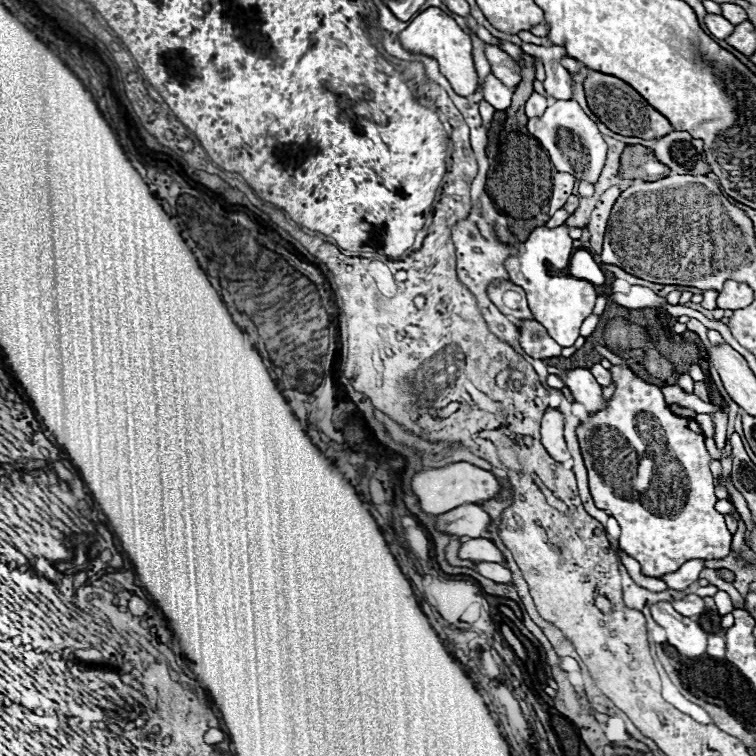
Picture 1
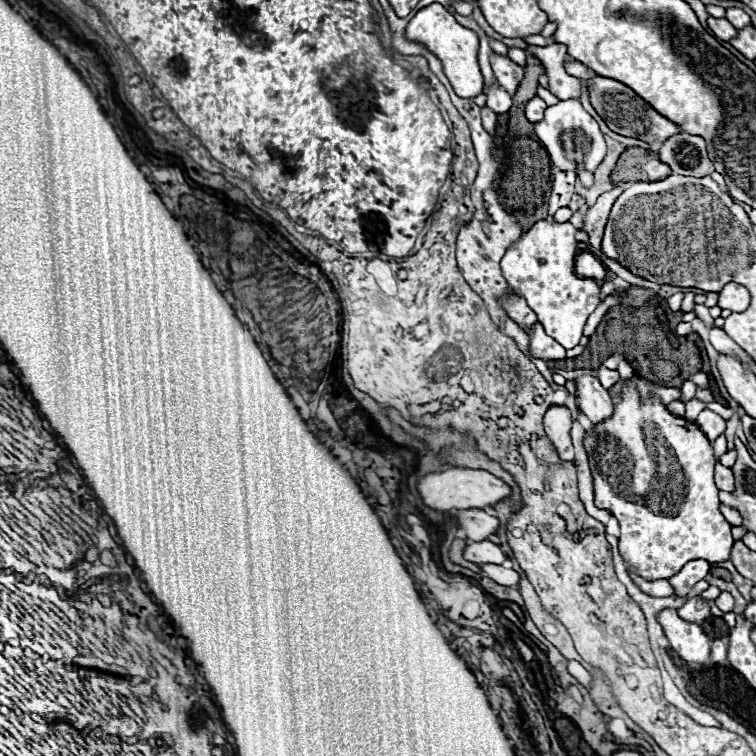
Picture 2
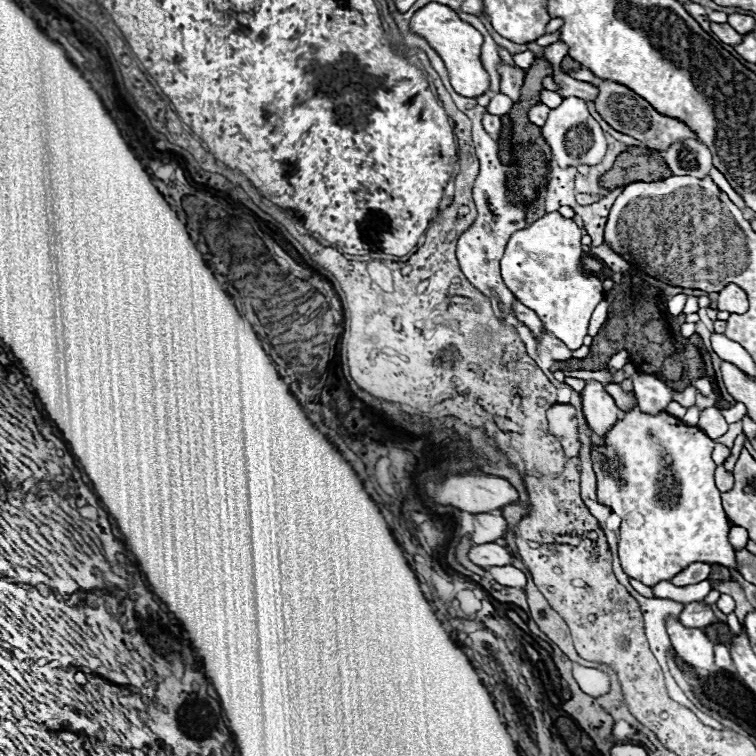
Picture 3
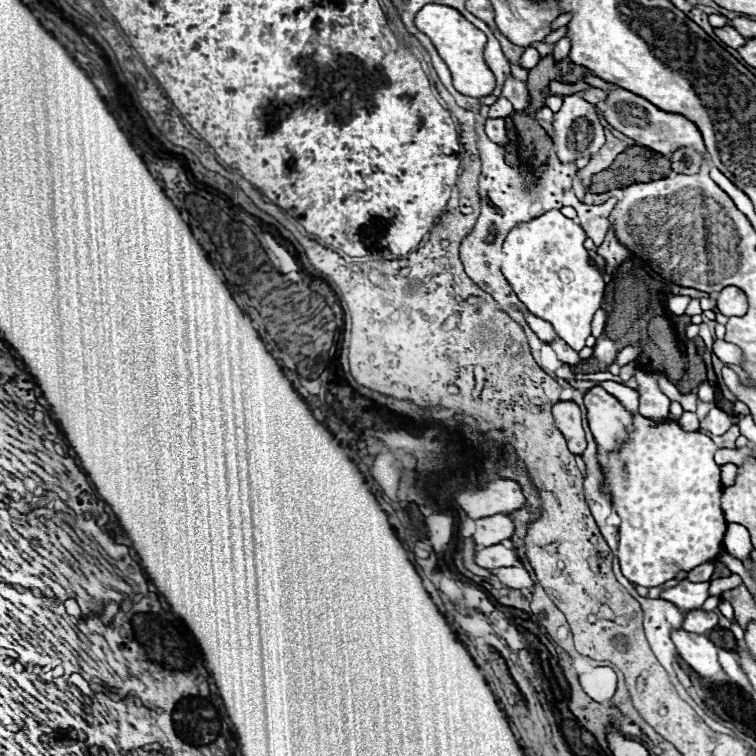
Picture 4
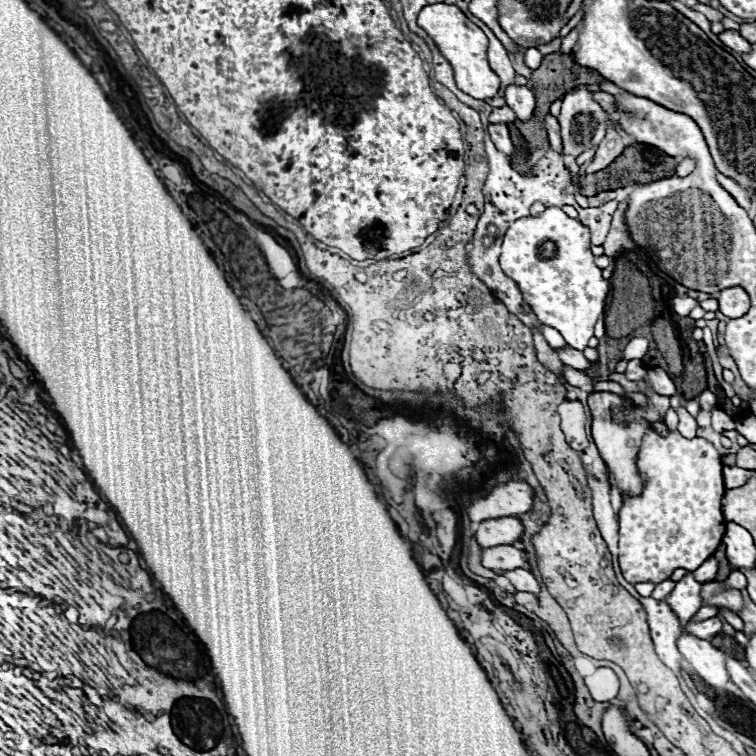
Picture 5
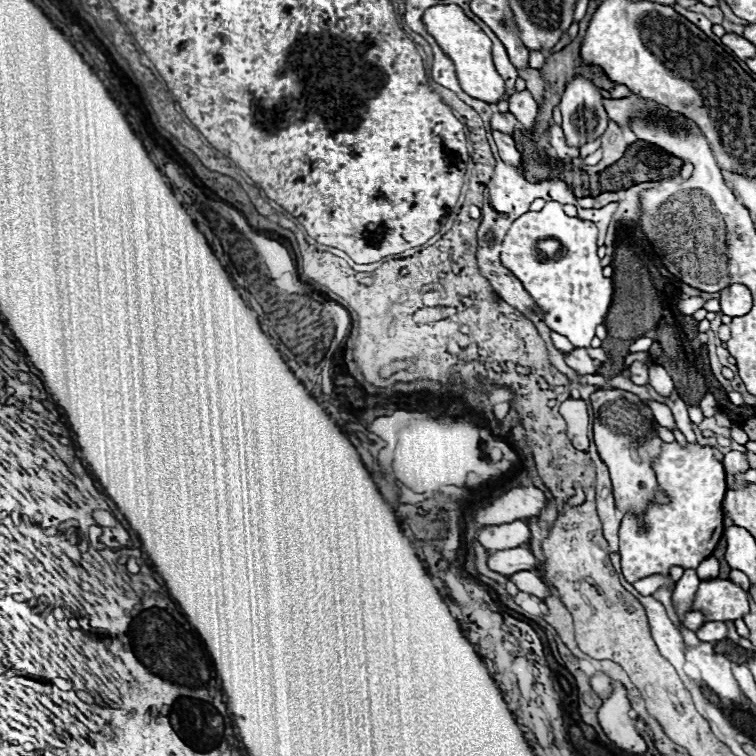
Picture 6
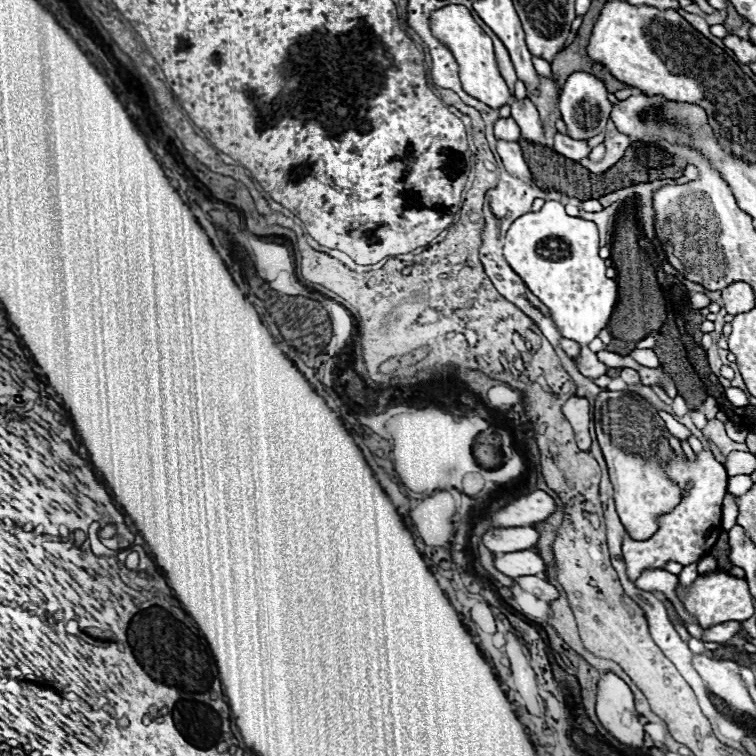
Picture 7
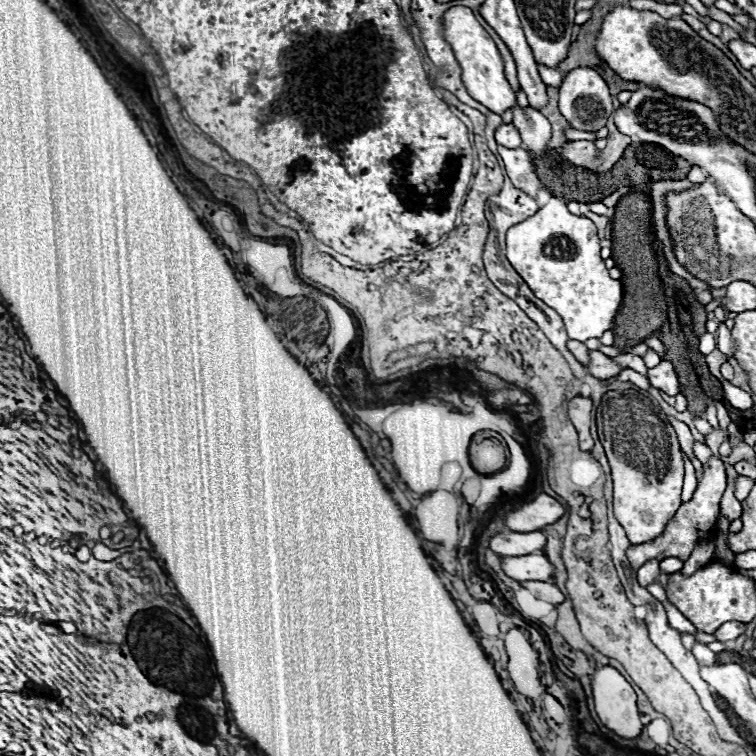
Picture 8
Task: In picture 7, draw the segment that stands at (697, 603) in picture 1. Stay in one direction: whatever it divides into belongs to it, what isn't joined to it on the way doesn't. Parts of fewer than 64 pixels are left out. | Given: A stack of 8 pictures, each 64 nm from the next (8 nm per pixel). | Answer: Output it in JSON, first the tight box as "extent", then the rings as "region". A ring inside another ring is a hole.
{"extent":[702,620,740,644],"region":[[[730,620],[730,622],[722,622],[722,624],[716,624],[716,626],[706,628],[702,640],[704,640],[704,642],[724,644],[724,642],[728,642],[728,636],[732,638],[738,630],[740,630],[740,624],[736,624],[736,622],[732,622],[732,620]]]}

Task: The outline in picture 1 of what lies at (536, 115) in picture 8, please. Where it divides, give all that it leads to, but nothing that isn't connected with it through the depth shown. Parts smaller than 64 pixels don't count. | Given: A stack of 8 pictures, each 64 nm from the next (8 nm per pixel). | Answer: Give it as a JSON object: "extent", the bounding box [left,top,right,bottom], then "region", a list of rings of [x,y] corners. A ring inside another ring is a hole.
{"extent":[484,44,520,88],"region":[[[486,44],[484,54],[492,66],[492,74],[500,80],[504,80],[504,84],[508,84],[508,88],[514,88],[520,82],[520,66],[514,58],[510,58],[502,48]]]}

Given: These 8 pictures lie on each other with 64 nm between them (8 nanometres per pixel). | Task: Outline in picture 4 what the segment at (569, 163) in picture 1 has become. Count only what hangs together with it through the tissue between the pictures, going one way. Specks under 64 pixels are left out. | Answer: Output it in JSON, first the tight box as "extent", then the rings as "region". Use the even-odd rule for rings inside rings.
{"extent":[554,94,606,164],"region":[[[572,94],[572,96],[564,96],[564,104],[562,108],[554,114],[554,148],[558,154],[558,160],[562,164],[574,162],[578,158],[594,158],[600,148],[604,146],[606,138],[604,138],[604,128],[598,122],[598,114],[594,112],[594,106],[590,102],[586,102],[584,98]]]}

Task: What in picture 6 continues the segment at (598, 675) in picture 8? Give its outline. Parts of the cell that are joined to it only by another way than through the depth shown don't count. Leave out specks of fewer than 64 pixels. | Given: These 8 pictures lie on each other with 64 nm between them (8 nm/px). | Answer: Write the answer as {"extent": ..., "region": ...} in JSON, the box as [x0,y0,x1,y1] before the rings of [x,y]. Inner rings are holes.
{"extent":[598,684,646,754],"region":[[[622,684],[614,686],[612,696],[602,702],[598,720],[608,740],[614,742],[620,750],[630,754],[646,752],[646,742],[638,734],[636,722],[630,718],[630,702],[626,698],[626,690]]]}

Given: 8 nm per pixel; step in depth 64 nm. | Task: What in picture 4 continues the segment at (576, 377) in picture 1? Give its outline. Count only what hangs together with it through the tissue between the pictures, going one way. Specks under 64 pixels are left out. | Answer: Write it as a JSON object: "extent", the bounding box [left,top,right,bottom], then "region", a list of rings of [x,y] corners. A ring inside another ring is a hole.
{"extent":[584,386,634,452],"region":[[[600,386],[584,394],[584,406],[596,444],[606,452],[614,450],[618,442],[626,438],[626,426],[632,422],[634,414]]]}

